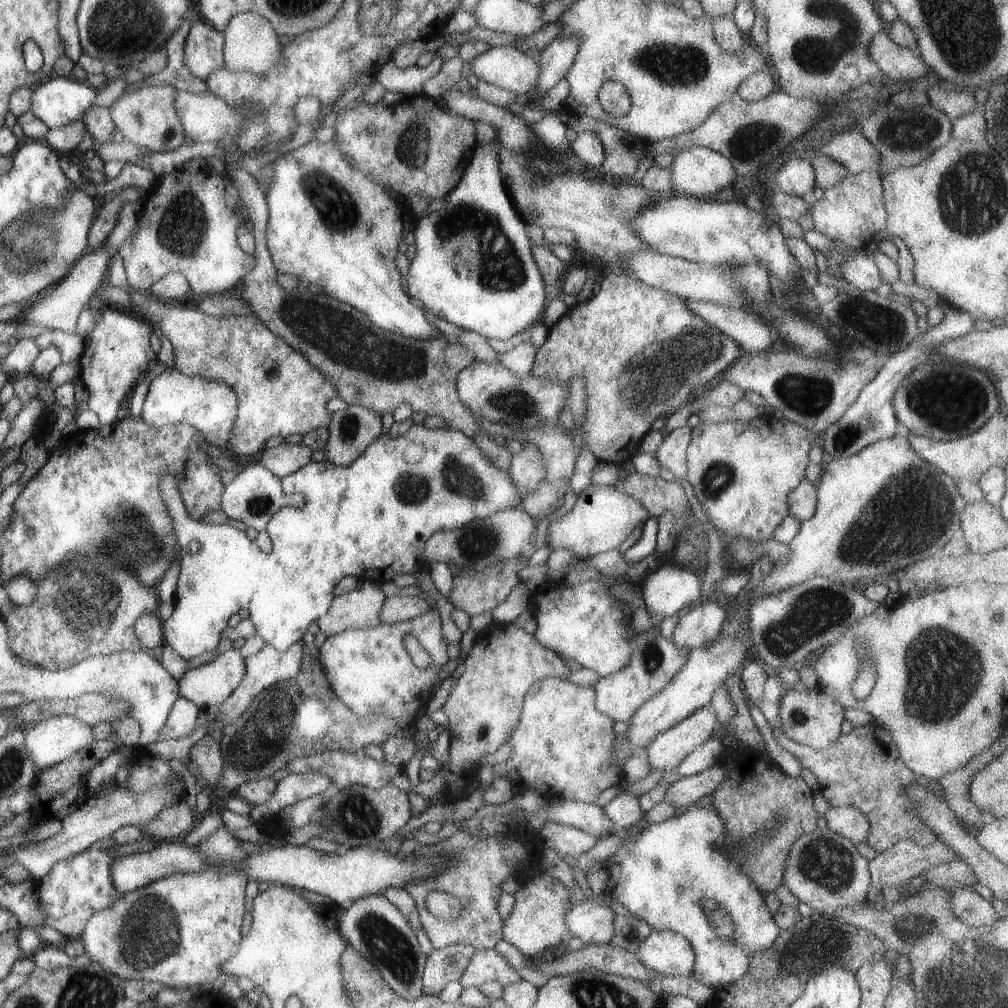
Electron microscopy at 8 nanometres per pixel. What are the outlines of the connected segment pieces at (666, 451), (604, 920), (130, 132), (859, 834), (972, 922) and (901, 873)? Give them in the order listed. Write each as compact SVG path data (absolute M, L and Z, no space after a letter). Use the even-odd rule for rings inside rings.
M688 425L680 426L672 432L664 432L664 440L655 453L659 466L670 471L678 482L687 477L686 452L692 432Z
M584 899L564 916L564 924L571 937L579 938L585 945L611 943L614 936L615 912L607 906Z
M144 84L119 96L108 107L108 114L114 122L114 127L124 137L124 141L148 148L153 152L170 152L185 142L184 130L172 102L174 94L176 94L176 88L172 88L170 84L154 84L154 86Z
M830 807L823 815L830 828L836 834L850 840L853 844L866 844L870 834L868 818L854 807Z
M974 887L958 888L950 893L950 910L953 916L968 927L995 924L1001 917L1001 908L996 901L988 901Z
M910 840L899 841L870 860L871 885L878 890L889 886L900 888L920 872L956 858L956 854L940 840L926 847L920 847Z

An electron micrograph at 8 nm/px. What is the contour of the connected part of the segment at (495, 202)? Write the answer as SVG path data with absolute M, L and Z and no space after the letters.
M495 137L477 146L458 185L444 200L445 208L438 208L416 221L415 256L408 270L406 288L412 300L432 310L440 319L486 338L507 340L526 328L543 324L548 301L542 272L532 256L534 245L527 235L527 223L516 210L500 174L498 143L500 140Z

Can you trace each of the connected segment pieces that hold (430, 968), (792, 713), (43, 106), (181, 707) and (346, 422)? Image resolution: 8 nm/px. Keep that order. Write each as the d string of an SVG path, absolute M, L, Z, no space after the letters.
M450 944L446 948L433 950L423 969L424 994L438 996L450 982L459 980L474 952L472 946L462 944Z
M787 689L780 700L780 722L782 732L794 742L818 750L832 746L840 738L844 722L845 708L840 706L831 696L818 689L804 690Z
M51 75L48 82L32 92L30 109L48 129L54 129L81 121L82 114L90 108L97 94L88 83Z
M179 697L171 709L166 724L164 724L162 730L158 732L158 738L156 738L156 740L164 741L189 736L194 731L196 718L198 718L200 710L196 704Z
M350 404L344 411L332 413L328 441L323 449L326 462L346 468L355 462L380 434L382 416L358 404Z

